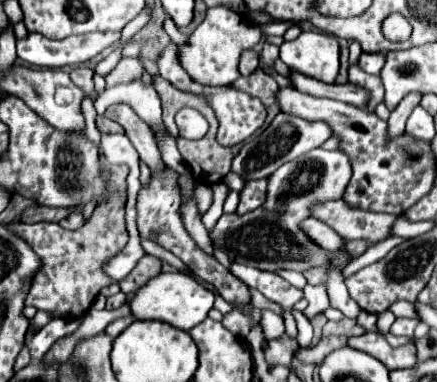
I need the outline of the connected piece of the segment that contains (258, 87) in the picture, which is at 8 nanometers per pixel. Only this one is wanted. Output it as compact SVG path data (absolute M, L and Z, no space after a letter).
M257 68L251 76L247 76L247 78L237 78L235 82L233 82L233 86L237 86L239 90L245 90L247 94L253 94L253 96L257 96L257 98L261 98L263 102L265 102L265 108L267 108L267 116L265 120L265 126L269 126L271 124L271 120L281 112L279 110L279 104L275 102L277 100L277 90L279 90L279 86L277 86L277 82L267 74L267 72L263 72L261 68Z

